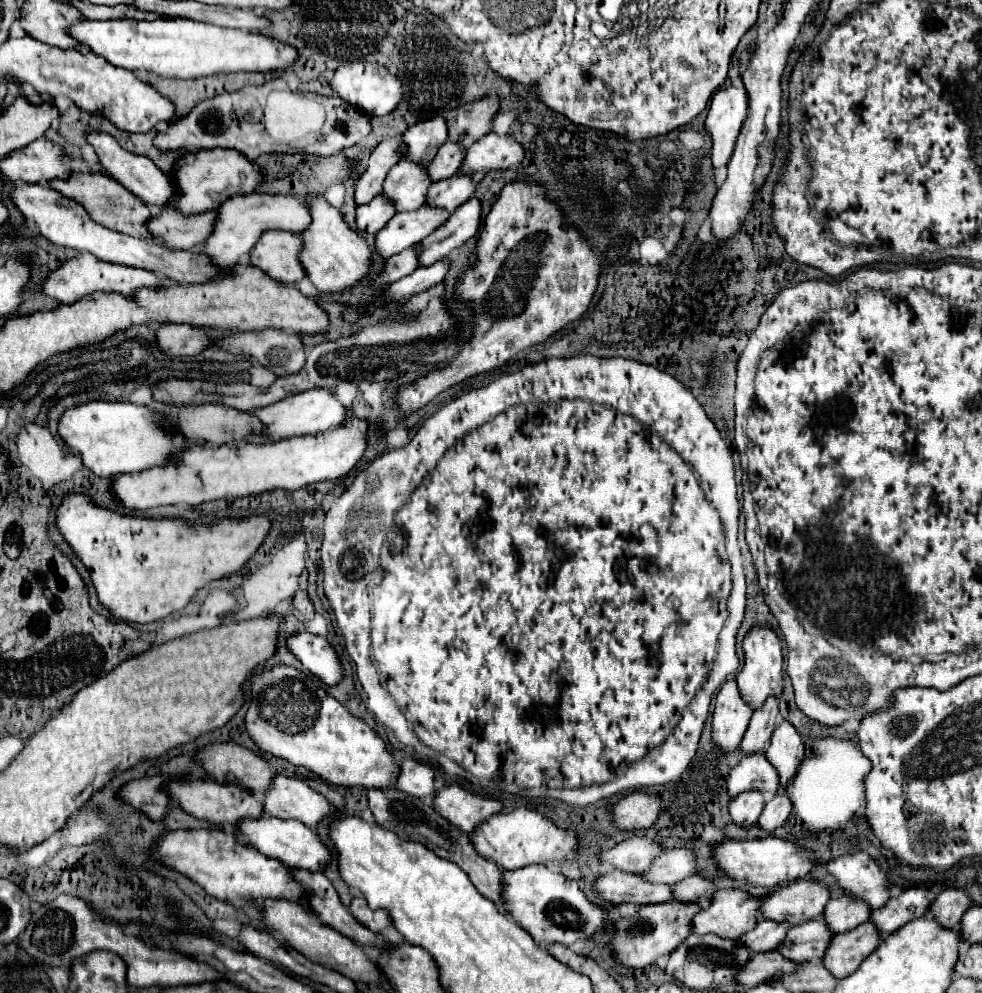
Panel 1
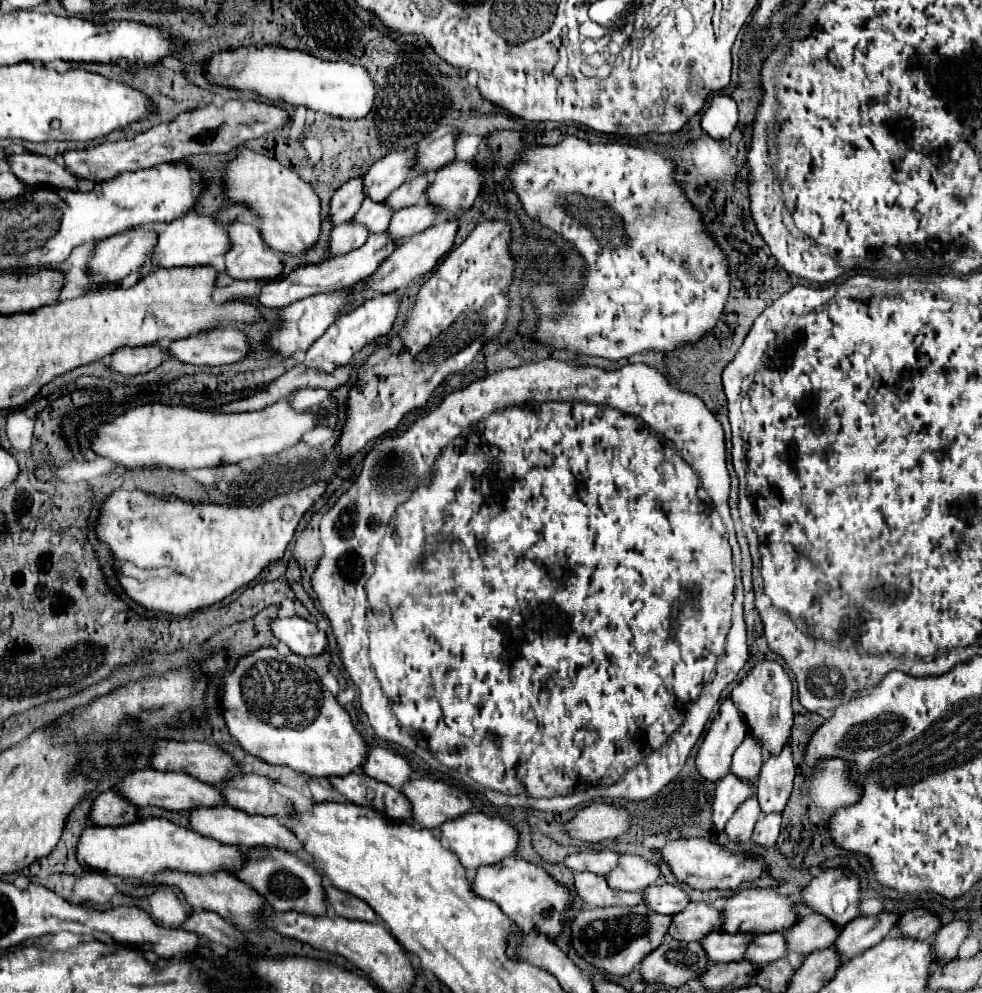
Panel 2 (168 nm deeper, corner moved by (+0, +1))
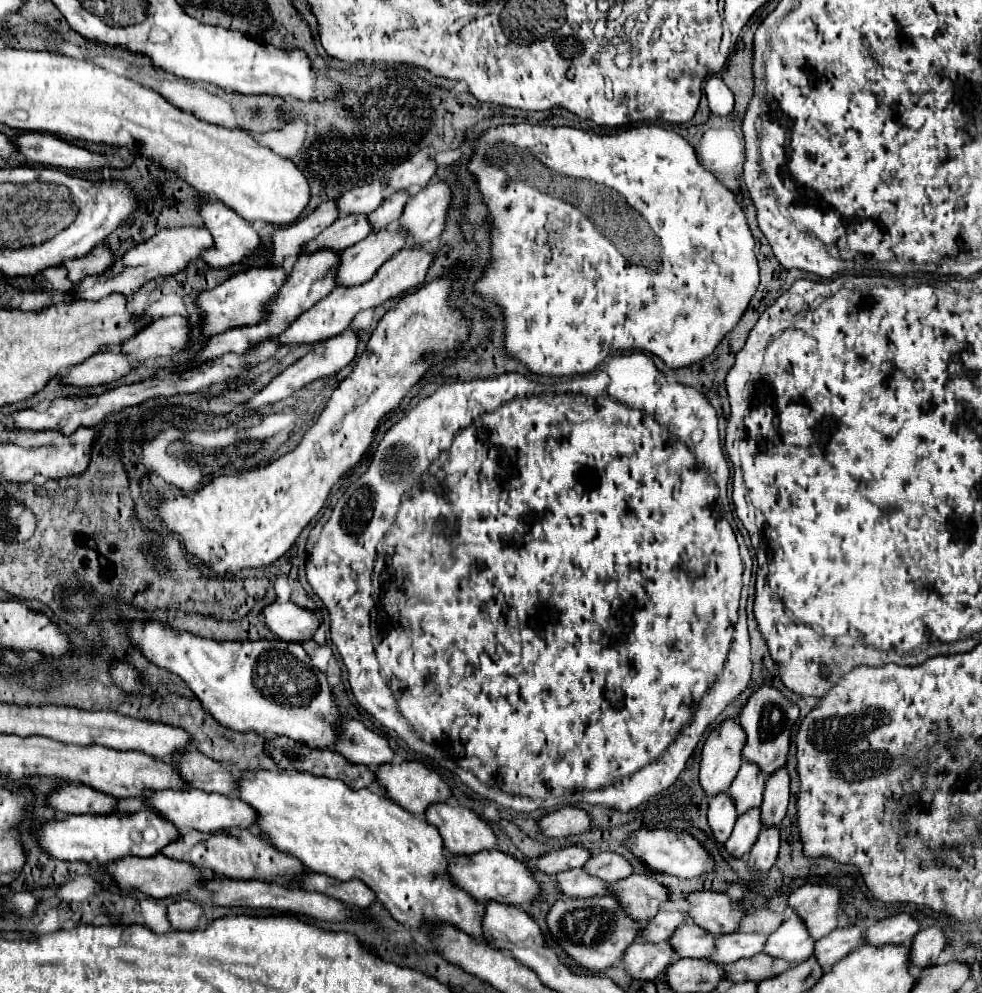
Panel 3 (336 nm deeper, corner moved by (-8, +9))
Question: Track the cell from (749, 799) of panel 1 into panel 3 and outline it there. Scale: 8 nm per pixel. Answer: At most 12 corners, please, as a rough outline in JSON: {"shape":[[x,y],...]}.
{"shape":[[746,811],[724,843],[744,857],[758,839],[760,811]]}

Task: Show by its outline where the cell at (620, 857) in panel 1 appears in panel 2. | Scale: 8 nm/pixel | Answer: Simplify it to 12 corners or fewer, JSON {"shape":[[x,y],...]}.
{"shape":[[582,851],[564,865],[572,871],[608,875],[618,867],[616,851]]}

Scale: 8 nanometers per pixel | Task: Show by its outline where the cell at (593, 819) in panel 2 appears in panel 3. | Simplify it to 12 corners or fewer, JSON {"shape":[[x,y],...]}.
{"shape":[[578,807],[544,815],[538,831],[544,837],[586,833],[592,821]]}

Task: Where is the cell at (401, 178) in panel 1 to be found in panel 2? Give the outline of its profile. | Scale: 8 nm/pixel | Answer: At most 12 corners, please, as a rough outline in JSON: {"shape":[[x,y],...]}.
{"shape":[[366,197],[354,215],[370,231],[386,231],[394,211]]}

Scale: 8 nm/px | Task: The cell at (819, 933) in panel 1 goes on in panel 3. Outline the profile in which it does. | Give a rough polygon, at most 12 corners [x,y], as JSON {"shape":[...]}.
{"shape":[[728,933],[714,941],[706,959],[734,963],[762,951],[766,935]]}

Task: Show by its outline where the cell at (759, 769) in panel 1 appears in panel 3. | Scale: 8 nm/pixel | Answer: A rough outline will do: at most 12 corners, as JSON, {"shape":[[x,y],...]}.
{"shape":[[728,795],[708,803],[712,837],[724,843],[736,823],[734,803]]}

